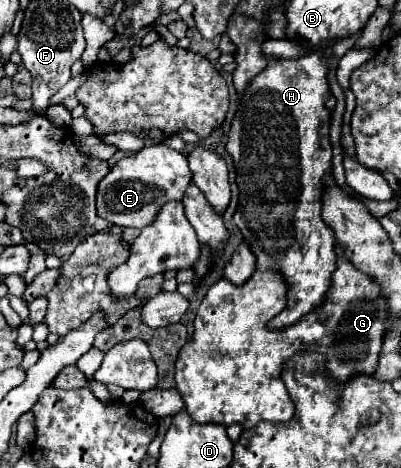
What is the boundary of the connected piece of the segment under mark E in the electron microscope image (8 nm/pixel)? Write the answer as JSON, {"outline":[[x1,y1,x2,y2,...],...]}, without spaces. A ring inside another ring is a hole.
{"outline":[[154,145,120,159,110,173,98,183,96,193,96,213,118,227,138,227,144,229,152,223,158,209,166,201,180,201,192,183,192,171,182,153,166,147]]}

